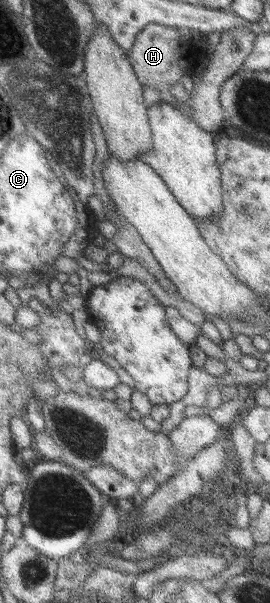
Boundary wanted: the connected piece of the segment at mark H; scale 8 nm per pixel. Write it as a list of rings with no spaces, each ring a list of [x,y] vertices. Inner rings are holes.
[[[151,23],[138,34],[128,57],[132,61],[137,77],[143,85],[158,89],[162,101],[179,107],[181,100],[177,100],[171,94],[171,88],[175,84],[181,83],[183,74],[187,73],[190,77],[195,77],[203,66],[201,58],[205,56],[206,49],[199,46],[197,40],[196,34],[184,37],[179,34],[177,29]]]

